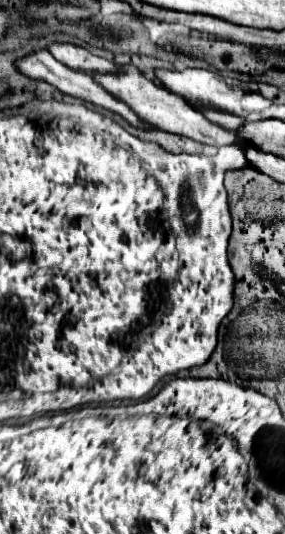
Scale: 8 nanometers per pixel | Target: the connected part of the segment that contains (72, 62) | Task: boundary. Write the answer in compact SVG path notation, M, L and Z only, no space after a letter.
M54 41L48 45L48 51L64 65L68 65L70 69L80 69L86 73L94 73L94 71L116 71L116 67L112 65L112 61L102 59L92 55L86 47L76 45L76 43L62 43L62 41Z

